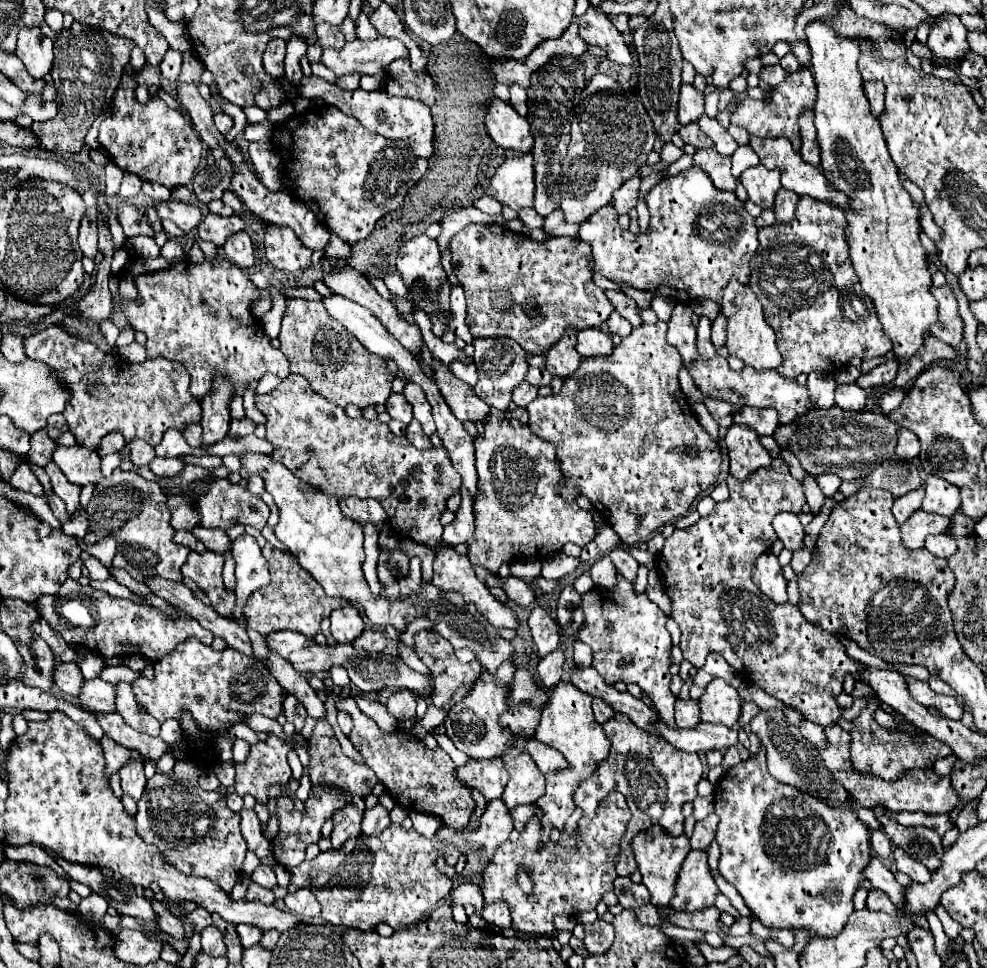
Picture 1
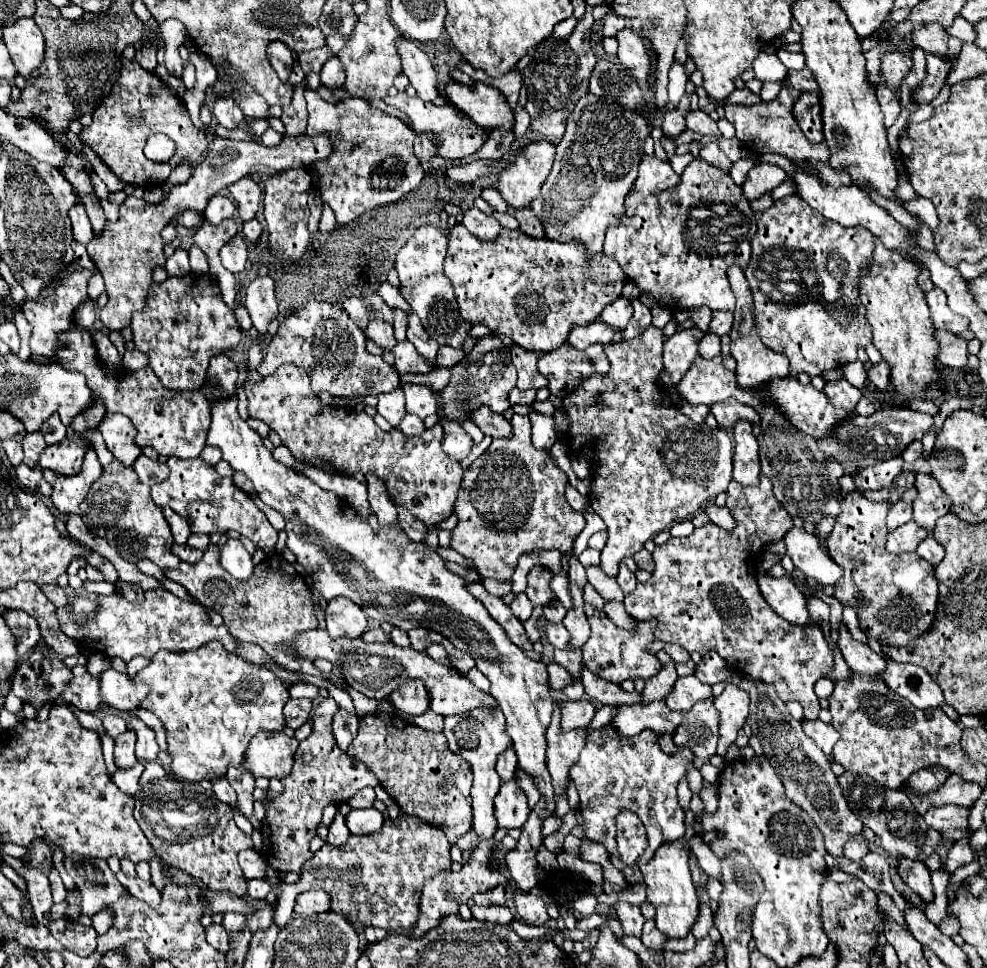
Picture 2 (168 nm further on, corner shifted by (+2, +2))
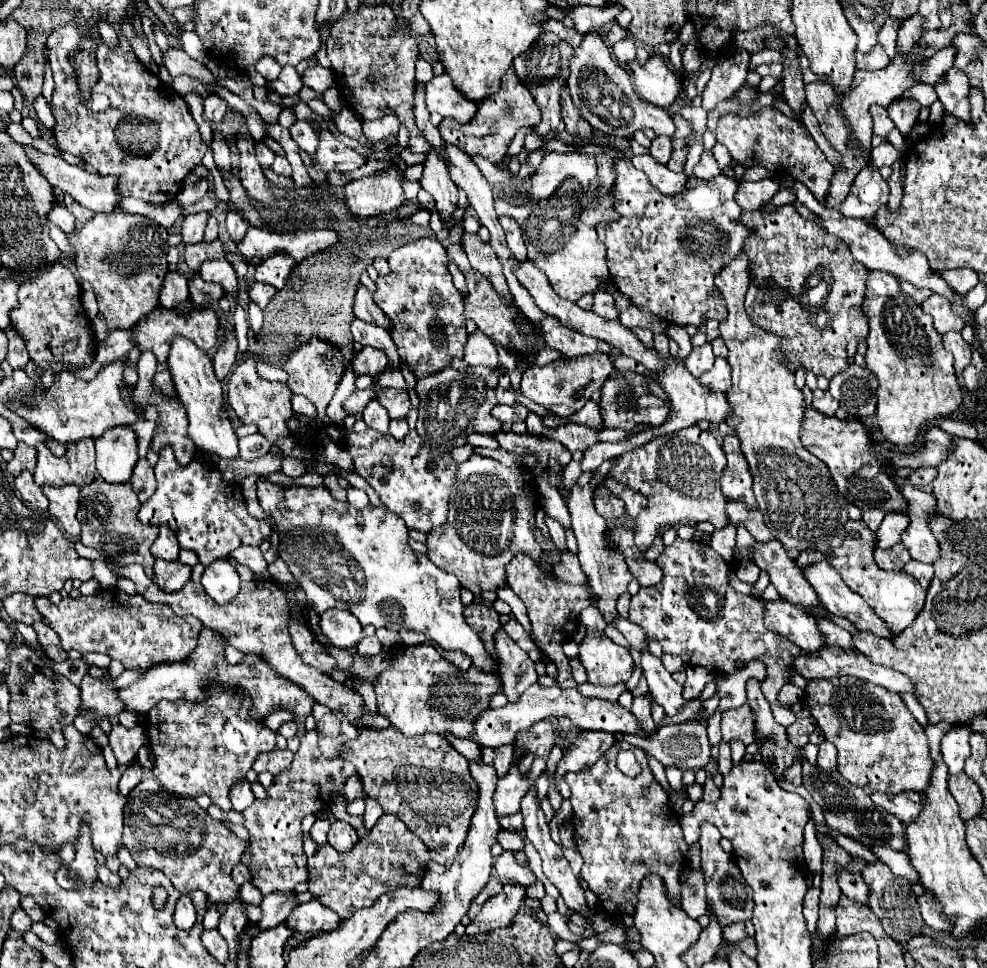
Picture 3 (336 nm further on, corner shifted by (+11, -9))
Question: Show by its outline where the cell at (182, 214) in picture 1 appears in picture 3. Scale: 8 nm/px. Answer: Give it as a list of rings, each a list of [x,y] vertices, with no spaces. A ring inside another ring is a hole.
[[[199,212],[195,216],[187,216],[181,226],[181,236],[185,244],[197,244],[203,240],[203,230],[207,226],[207,212]]]

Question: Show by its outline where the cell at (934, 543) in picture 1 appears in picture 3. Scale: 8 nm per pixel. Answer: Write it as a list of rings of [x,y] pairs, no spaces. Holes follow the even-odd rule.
[[[911,560],[903,570],[907,574],[911,574],[923,588],[929,588],[931,578],[933,578],[933,566],[931,564],[917,564],[917,560]]]

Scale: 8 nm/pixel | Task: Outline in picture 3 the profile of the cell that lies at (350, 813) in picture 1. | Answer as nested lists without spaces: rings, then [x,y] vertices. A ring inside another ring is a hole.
[[[315,820],[313,828],[311,828],[311,836],[313,836],[313,840],[315,840],[319,846],[323,846],[323,844],[327,842],[329,826],[331,826],[331,822],[329,822],[329,820]]]

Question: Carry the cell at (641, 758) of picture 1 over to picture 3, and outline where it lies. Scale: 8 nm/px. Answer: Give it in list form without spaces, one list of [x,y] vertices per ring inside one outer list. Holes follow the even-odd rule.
[[[627,742],[613,744],[593,768],[587,768],[585,772],[569,772],[565,780],[571,786],[571,806],[573,806],[573,818],[571,824],[575,828],[575,838],[577,838],[577,850],[583,856],[583,868],[581,868],[581,878],[589,884],[589,890],[597,894],[599,904],[605,914],[611,918],[623,918],[625,914],[635,914],[635,904],[637,904],[637,892],[641,886],[641,880],[655,874],[663,878],[663,884],[667,888],[669,900],[675,906],[681,906],[681,872],[687,866],[687,842],[683,840],[683,832],[679,826],[679,820],[675,812],[669,806],[665,790],[655,782],[655,776],[651,774],[651,768],[647,766],[647,754],[641,748],[635,748]],[[619,750],[631,750],[643,772],[635,778],[625,776],[619,772],[615,766],[615,758]]]

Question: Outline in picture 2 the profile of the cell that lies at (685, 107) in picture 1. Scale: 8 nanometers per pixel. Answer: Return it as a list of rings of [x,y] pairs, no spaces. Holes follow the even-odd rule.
[[[676,107],[674,111],[668,111],[662,121],[664,135],[680,135],[686,129],[686,111],[682,107]]]

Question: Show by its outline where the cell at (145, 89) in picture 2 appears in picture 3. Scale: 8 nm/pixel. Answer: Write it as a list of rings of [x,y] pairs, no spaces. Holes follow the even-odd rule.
[[[71,20],[59,30],[51,32],[47,38],[49,46],[49,64],[53,68],[55,76],[55,92],[49,102],[53,118],[55,118],[55,136],[59,142],[59,148],[83,158],[89,162],[99,174],[115,174],[121,178],[121,194],[141,198],[151,204],[167,204],[173,202],[177,192],[181,190],[181,182],[185,176],[201,164],[203,154],[209,150],[209,146],[203,142],[201,132],[189,114],[189,108],[185,100],[171,92],[171,88],[165,88],[157,74],[153,74],[145,64],[137,60],[133,52],[125,52],[119,44],[111,50],[99,36],[97,28],[89,30],[89,36],[97,40],[97,68],[99,68],[99,80],[91,88],[89,98],[81,98],[79,102],[79,82],[77,82],[77,70],[71,64],[71,52],[77,52],[81,48],[81,32],[77,24]]]

